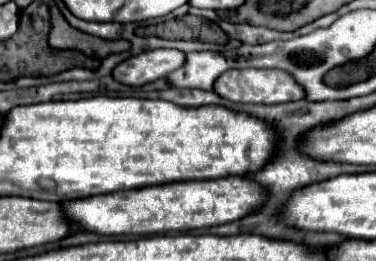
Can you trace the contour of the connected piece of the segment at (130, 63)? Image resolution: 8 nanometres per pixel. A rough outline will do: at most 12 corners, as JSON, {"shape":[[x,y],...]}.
{"shape":[[153,49],[125,59],[113,77],[145,85],[185,65],[177,49]]}

